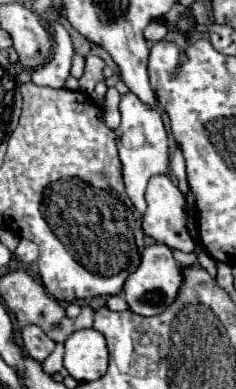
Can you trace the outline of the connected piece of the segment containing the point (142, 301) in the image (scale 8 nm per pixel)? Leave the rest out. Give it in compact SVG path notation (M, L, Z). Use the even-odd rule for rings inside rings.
M154 243L144 249L140 267L128 277L128 283L124 285L124 297L132 313L154 317L154 315L160 315L166 307L170 307L176 301L182 281L184 281L184 273L178 261L174 259L172 249L168 245Z

